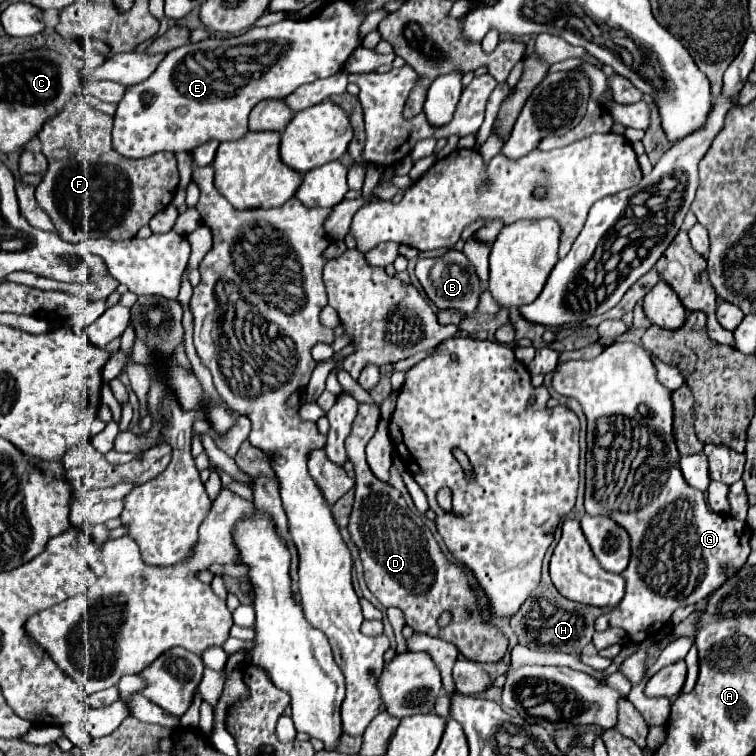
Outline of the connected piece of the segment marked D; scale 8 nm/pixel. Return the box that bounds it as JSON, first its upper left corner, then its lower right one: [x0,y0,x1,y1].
[346,404,508,662]

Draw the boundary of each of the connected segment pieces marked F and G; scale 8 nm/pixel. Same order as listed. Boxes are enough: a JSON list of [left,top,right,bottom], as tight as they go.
[[36,96,180,244],[552,342,750,642]]

